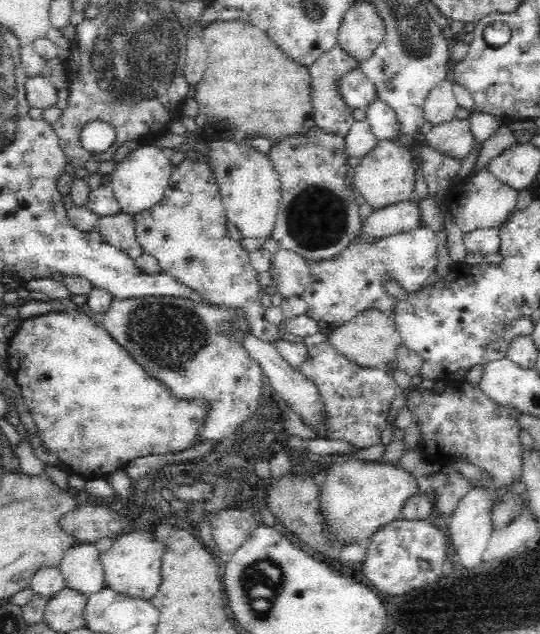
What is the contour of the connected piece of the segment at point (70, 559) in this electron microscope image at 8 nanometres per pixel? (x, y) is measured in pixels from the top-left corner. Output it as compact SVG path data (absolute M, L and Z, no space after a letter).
M94 543L67 548L63 552L60 569L65 585L81 593L89 595L104 586L104 566Z

